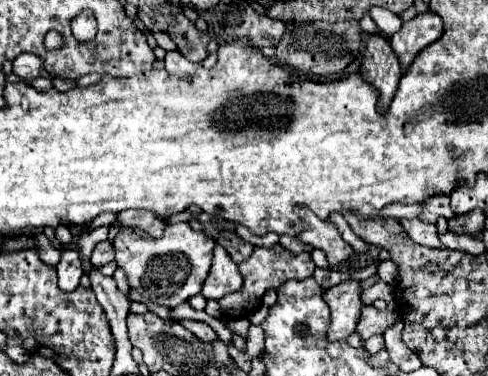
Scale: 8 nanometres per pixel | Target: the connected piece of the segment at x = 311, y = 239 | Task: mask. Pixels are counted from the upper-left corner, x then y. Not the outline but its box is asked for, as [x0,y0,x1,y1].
[297,206,353,266]

